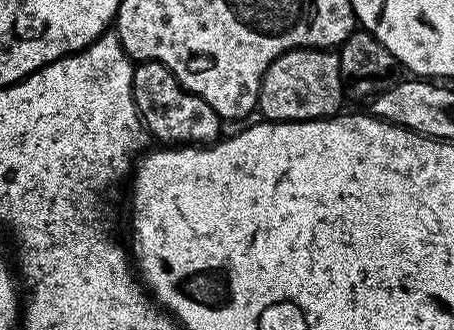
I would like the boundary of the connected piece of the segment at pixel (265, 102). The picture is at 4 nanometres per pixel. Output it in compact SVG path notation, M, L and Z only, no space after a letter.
M293 49L264 71L258 92L259 114L267 121L320 121L339 112L344 98L340 59L333 49Z

